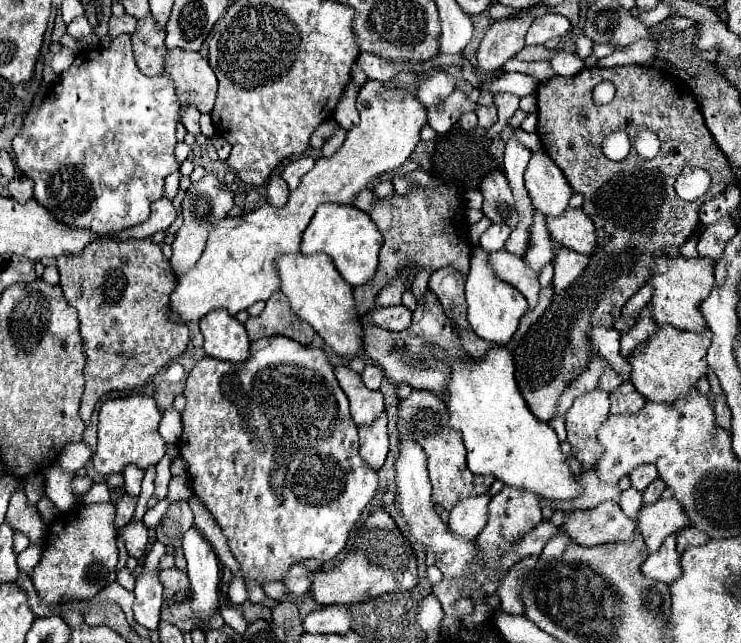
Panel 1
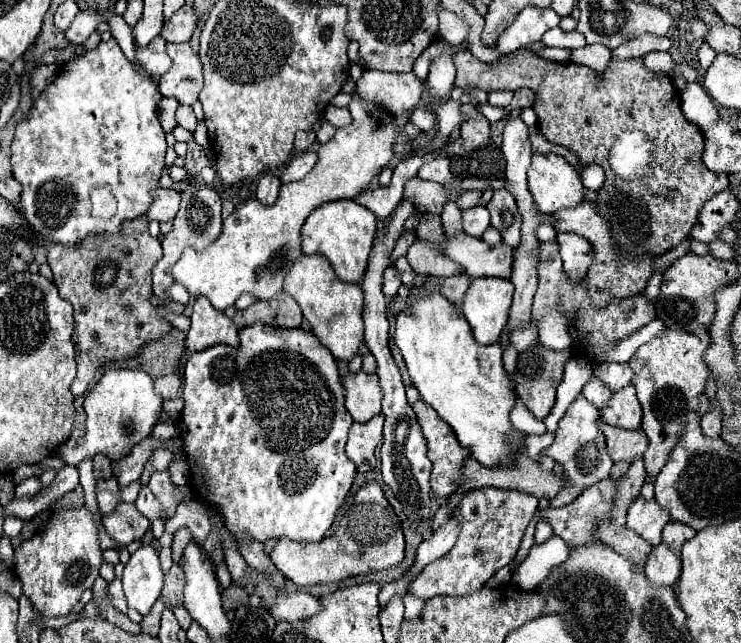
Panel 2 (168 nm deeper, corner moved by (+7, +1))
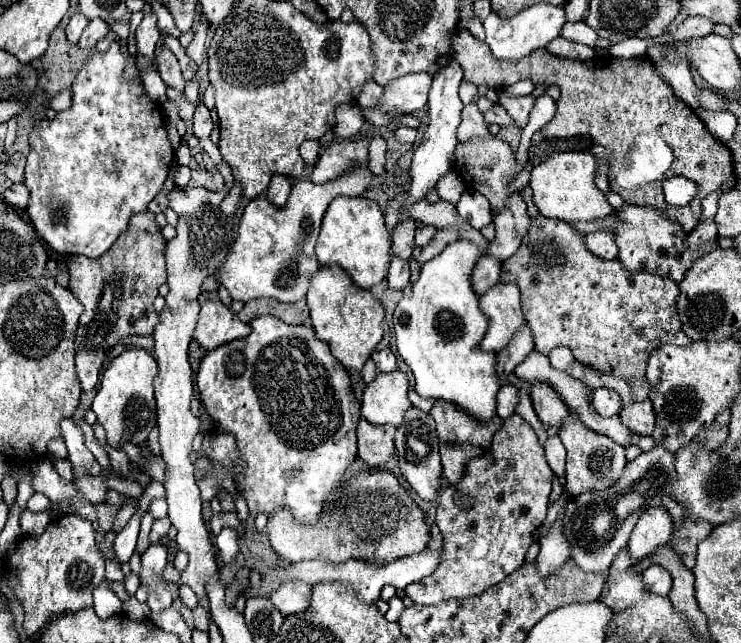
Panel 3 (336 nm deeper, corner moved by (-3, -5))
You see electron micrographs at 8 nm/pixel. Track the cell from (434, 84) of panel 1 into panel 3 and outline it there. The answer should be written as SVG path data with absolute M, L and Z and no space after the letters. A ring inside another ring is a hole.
M469 103L463 107L463 119L461 119L461 125L457 127L457 139L463 143L473 137L491 137L491 133L477 105Z

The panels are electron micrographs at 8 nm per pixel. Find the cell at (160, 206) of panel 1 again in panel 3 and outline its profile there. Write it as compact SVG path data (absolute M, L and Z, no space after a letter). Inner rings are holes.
M195 187L195 189L173 189L169 193L169 207L177 213L177 215L189 215L193 211L197 211L199 207L209 203L209 191L203 187Z

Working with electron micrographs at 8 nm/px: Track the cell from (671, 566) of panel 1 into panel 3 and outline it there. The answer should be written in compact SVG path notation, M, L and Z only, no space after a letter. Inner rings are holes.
M649 565L643 571L643 581L649 587L649 591L653 591L657 595L663 595L663 597L671 591L671 585L673 585L673 579L671 579L669 571L663 569L661 565Z

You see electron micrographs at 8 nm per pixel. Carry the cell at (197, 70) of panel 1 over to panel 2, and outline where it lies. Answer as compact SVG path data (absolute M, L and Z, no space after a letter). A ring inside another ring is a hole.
M167 43L167 55L173 59L171 69L159 79L163 97L175 97L179 105L193 105L203 89L203 63L191 51L189 43Z

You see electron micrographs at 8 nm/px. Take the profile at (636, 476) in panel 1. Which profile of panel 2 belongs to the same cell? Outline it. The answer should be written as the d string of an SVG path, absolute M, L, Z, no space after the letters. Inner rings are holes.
M601 421L601 429L607 437L607 451L613 463L625 461L631 465L637 457L643 457L643 453L647 451L647 435L641 429L637 431L617 429L605 425L603 421Z

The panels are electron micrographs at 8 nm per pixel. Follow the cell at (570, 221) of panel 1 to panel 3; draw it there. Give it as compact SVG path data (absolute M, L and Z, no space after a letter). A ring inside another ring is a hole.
M623 205L623 209L619 211L619 217L621 217L621 223L613 233L615 233L615 241L619 243L619 261L629 271L657 273L663 277L671 277L673 281L679 283L695 259L699 259L701 255L717 247L717 239L713 239L701 251L689 249L685 243L687 233L683 231L683 227L675 219L667 217L663 211L657 211L655 207L649 207L649 205L647 207Z

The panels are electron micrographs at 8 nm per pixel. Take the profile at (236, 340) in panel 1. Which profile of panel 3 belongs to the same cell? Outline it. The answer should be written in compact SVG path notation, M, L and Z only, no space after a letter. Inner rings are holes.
M203 291L197 301L201 305L201 311L195 327L195 339L203 349L211 351L251 333L251 325L243 323L227 305L223 305L215 291Z

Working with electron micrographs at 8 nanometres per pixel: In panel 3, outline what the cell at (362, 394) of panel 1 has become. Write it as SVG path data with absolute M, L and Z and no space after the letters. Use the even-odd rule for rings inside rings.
M403 371L379 373L363 391L361 415L375 425L399 427L403 423L405 411L411 407L407 391L409 379Z

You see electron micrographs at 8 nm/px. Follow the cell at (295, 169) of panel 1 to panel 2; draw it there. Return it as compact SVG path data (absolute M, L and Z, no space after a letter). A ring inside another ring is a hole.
M303 151L297 153L289 165L283 169L281 173L281 183L293 183L293 181L301 181L315 165L317 161L317 153L315 151Z

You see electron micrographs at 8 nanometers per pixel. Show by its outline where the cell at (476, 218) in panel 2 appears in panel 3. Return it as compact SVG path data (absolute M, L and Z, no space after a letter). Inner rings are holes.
M465 191L455 207L457 207L457 213L465 221L469 221L469 225L475 229L481 229L493 221L493 215L489 211L491 209L489 201L479 191Z

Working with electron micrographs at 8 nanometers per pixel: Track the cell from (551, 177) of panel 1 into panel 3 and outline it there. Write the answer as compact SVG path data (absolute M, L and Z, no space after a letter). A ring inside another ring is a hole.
M557 151L549 153L545 161L537 163L531 171L529 187L533 189L533 201L541 215L563 219L567 223L577 221L597 221L613 213L605 193L595 185L597 157L589 151Z

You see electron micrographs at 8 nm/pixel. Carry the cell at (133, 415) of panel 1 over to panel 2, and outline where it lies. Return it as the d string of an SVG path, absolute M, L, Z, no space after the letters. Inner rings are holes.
M107 369L101 381L85 397L87 433L77 441L63 443L57 449L57 455L69 465L79 465L85 459L93 459L97 453L103 453L111 461L119 461L153 433L153 427L161 419L161 405L163 399L155 395L153 381L145 371Z

